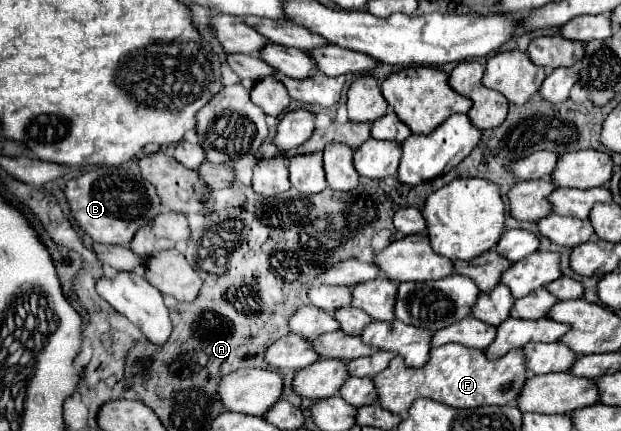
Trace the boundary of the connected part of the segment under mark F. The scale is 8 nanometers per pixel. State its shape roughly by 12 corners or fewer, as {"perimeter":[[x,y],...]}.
{"perimeter":[[446,344],[422,368],[402,358],[372,378],[378,404],[416,398],[452,408],[510,404],[526,380],[522,350],[488,360]]}

